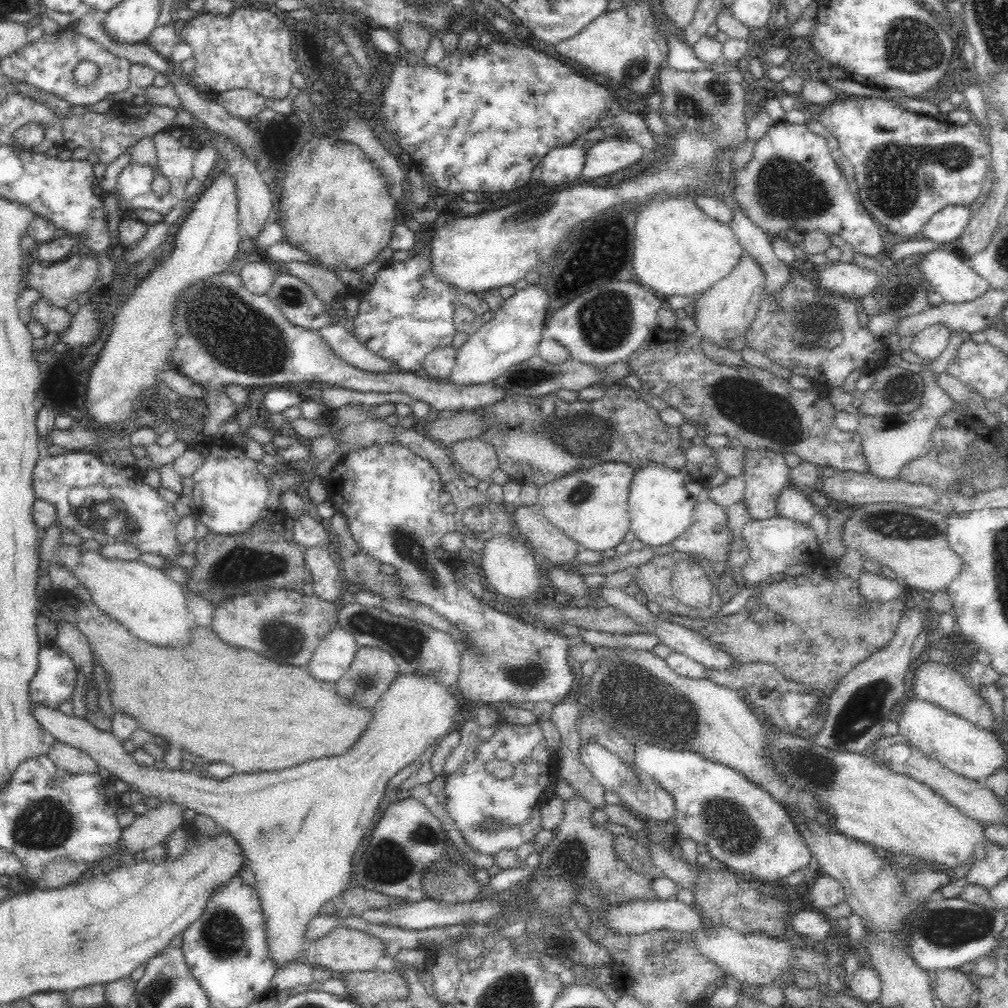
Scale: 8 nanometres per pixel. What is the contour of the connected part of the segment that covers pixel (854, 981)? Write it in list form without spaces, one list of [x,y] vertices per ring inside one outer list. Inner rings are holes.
[[[860,968],[854,978],[848,980],[846,990],[852,998],[860,1000],[864,1006],[874,1006],[878,998],[882,996],[882,980],[876,970],[870,968]]]

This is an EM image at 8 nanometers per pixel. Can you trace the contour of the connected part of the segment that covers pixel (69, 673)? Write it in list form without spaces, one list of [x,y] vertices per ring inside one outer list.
[[[40,646],[40,666],[28,684],[32,704],[58,708],[76,688],[76,662],[60,646]]]

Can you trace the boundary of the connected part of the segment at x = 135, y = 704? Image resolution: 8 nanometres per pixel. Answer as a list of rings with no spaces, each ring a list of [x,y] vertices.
[[[50,592],[50,594],[46,594],[44,600],[48,600],[48,602],[46,602],[46,616],[48,616],[54,624],[56,624],[58,620],[72,622],[72,624],[76,624],[76,628],[88,638],[90,650],[92,650],[92,658],[98,660],[98,662],[106,668],[106,676],[110,678],[108,686],[110,686],[110,692],[112,692],[114,710],[132,716],[132,718],[138,722],[138,728],[140,728],[140,730],[148,730],[150,734],[164,738],[170,746],[180,746],[182,750],[192,752],[192,756],[200,756],[204,764],[226,762],[226,764],[232,764],[232,766],[234,766],[236,774],[252,774],[252,772],[270,772],[270,770],[280,770],[280,768],[288,768],[288,766],[298,766],[298,764],[308,762],[308,760],[314,760],[314,758],[342,756],[342,754],[346,754],[346,752],[360,740],[360,736],[364,736],[366,728],[368,728],[370,722],[372,722],[372,714],[374,714],[372,710],[374,710],[374,708],[362,708],[362,706],[356,704],[354,700],[340,696],[340,694],[338,694],[338,684],[316,680],[316,678],[310,674],[308,668],[278,664],[278,662],[274,662],[274,660],[270,660],[270,658],[266,658],[266,656],[260,656],[258,652],[248,652],[248,650],[240,650],[240,648],[228,646],[228,644],[224,644],[224,642],[218,638],[218,634],[216,634],[212,628],[202,628],[202,626],[198,626],[198,628],[194,630],[192,642],[190,642],[186,648],[158,648],[158,646],[152,646],[152,644],[140,640],[138,636],[134,636],[126,626],[122,626],[118,620],[114,620],[112,616],[108,616],[106,612],[102,612],[94,602],[82,602],[82,600],[74,598],[72,592]]]

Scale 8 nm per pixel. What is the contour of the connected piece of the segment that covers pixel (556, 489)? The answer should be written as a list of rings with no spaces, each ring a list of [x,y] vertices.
[[[600,464],[590,470],[576,470],[564,478],[558,478],[538,490],[538,504],[542,514],[552,526],[564,530],[568,540],[576,542],[584,550],[602,554],[604,550],[614,550],[626,538],[630,530],[630,488],[636,480],[636,470],[628,464]]]

